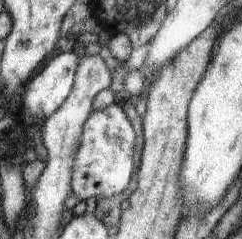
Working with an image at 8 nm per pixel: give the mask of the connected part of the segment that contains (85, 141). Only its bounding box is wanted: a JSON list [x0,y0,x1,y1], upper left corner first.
[71,102,137,200]

